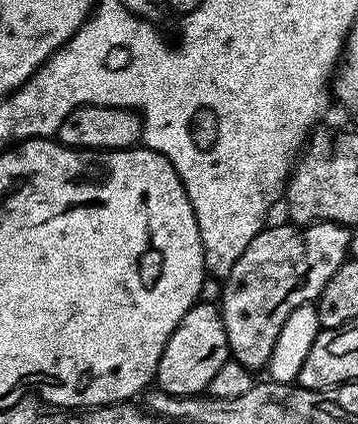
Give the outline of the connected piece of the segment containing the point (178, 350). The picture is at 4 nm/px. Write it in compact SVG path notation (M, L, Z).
M203 304L194 305L185 315L185 319L177 323L173 335L169 335L169 343L165 343L165 351L155 372L158 388L174 397L197 397L206 394L209 383L213 383L213 375L217 375L218 369L231 357L220 306Z

